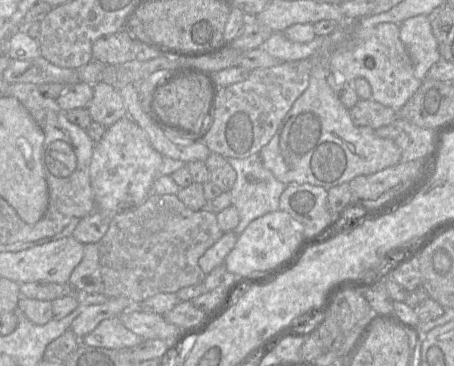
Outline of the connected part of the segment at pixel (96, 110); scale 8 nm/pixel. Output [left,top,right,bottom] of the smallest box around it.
[87,82,127,127]

